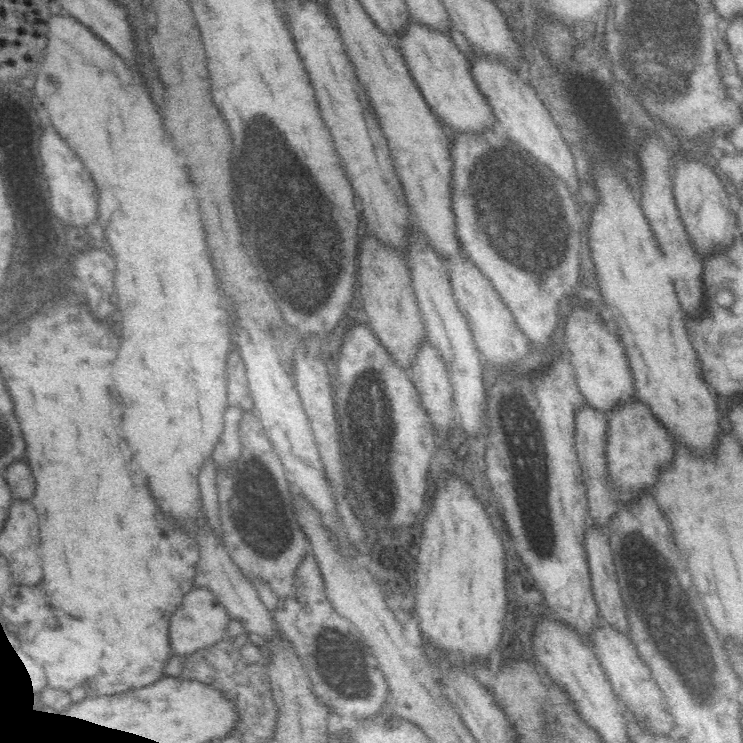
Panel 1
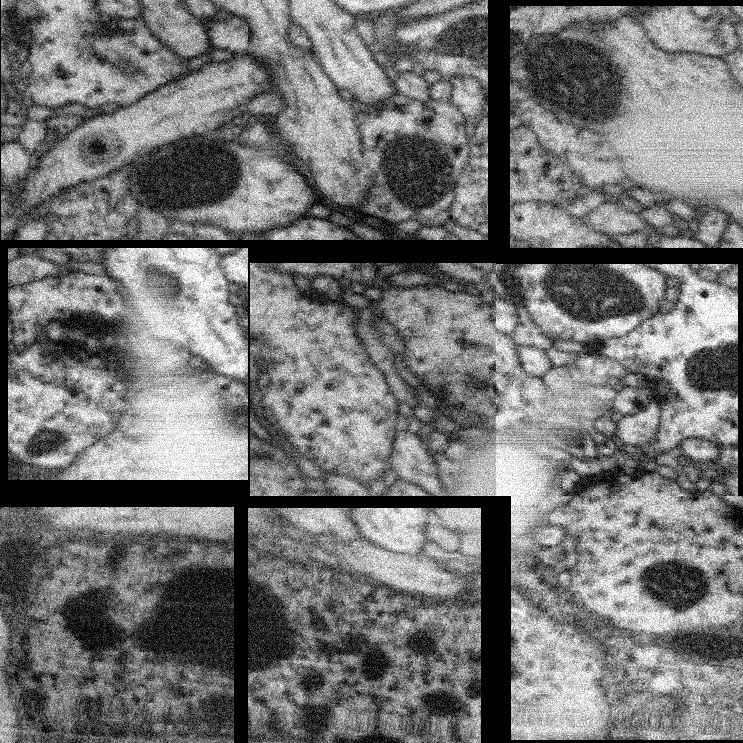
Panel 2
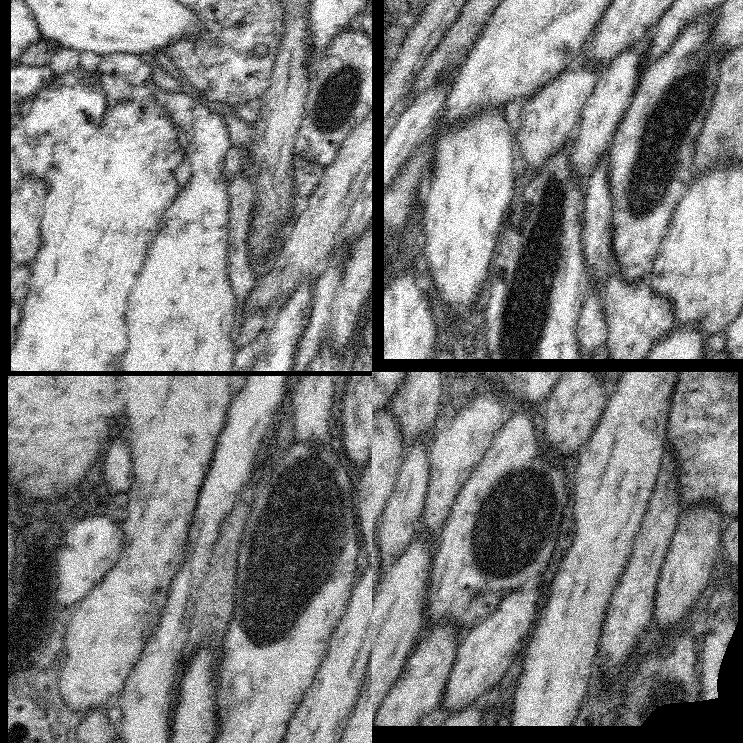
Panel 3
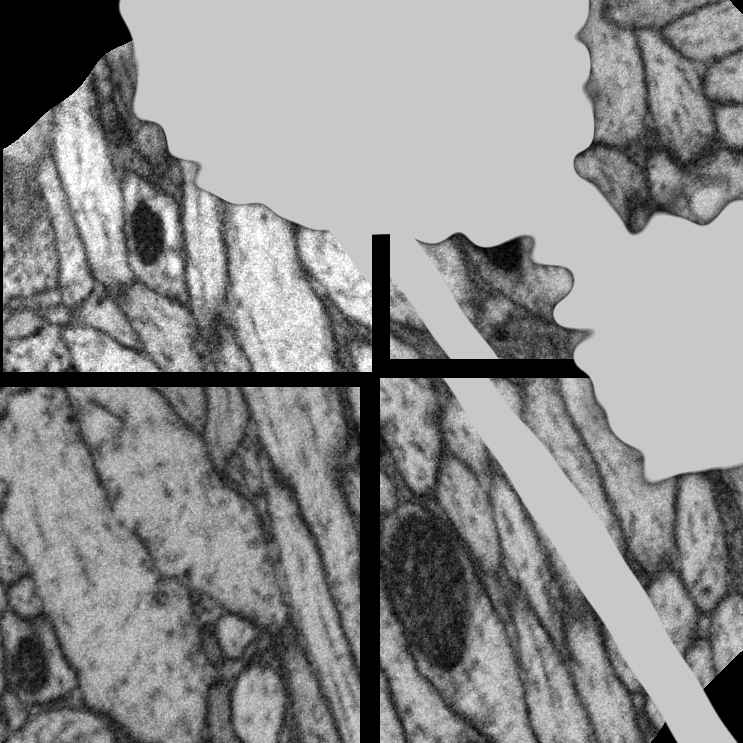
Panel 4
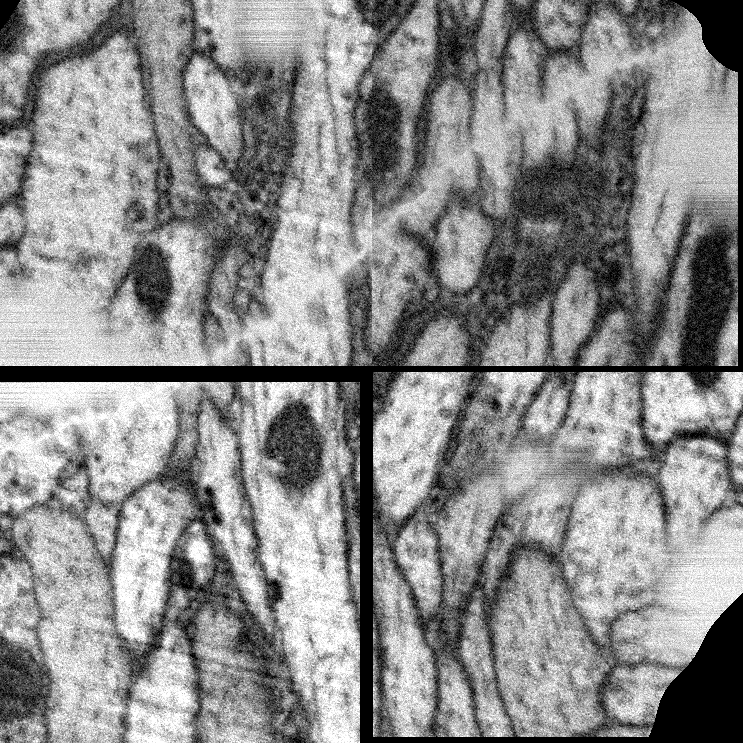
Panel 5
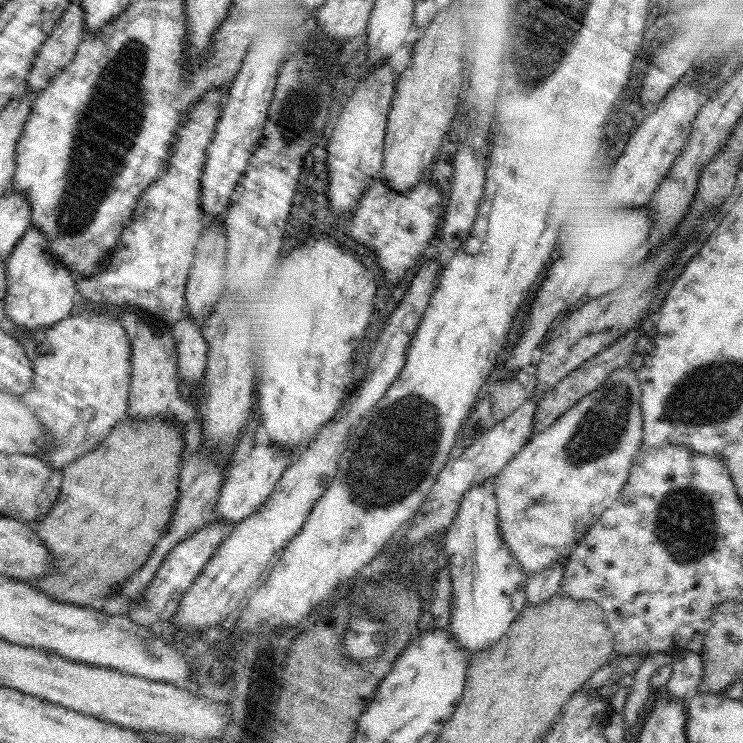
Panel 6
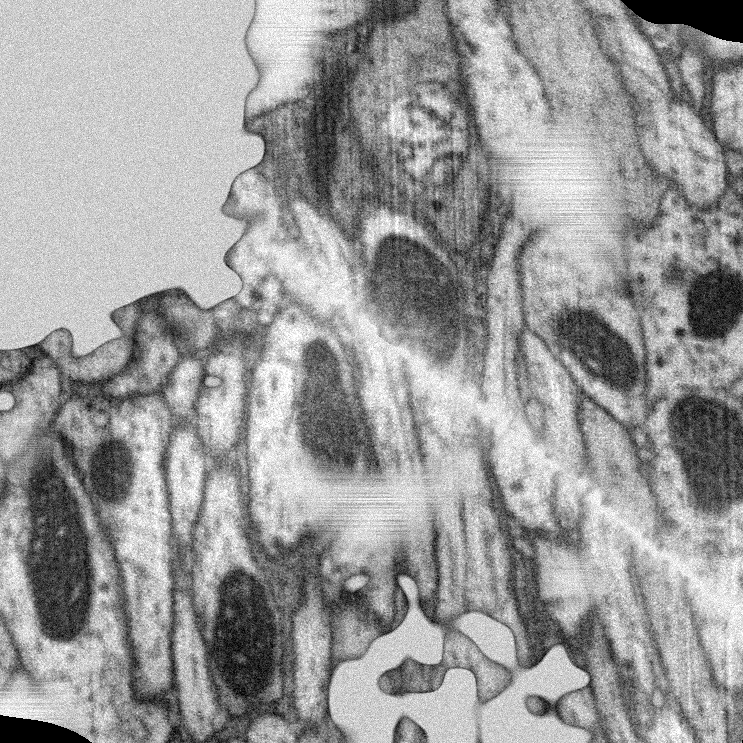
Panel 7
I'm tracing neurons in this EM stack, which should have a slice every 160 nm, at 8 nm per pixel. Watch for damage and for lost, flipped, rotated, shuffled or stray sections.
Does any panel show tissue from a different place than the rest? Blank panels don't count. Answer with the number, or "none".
2

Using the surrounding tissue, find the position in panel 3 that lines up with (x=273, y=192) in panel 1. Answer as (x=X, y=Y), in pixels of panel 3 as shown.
(x=284, y=556)

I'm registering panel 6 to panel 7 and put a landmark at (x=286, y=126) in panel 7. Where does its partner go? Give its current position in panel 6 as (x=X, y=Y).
(x=227, y=595)

